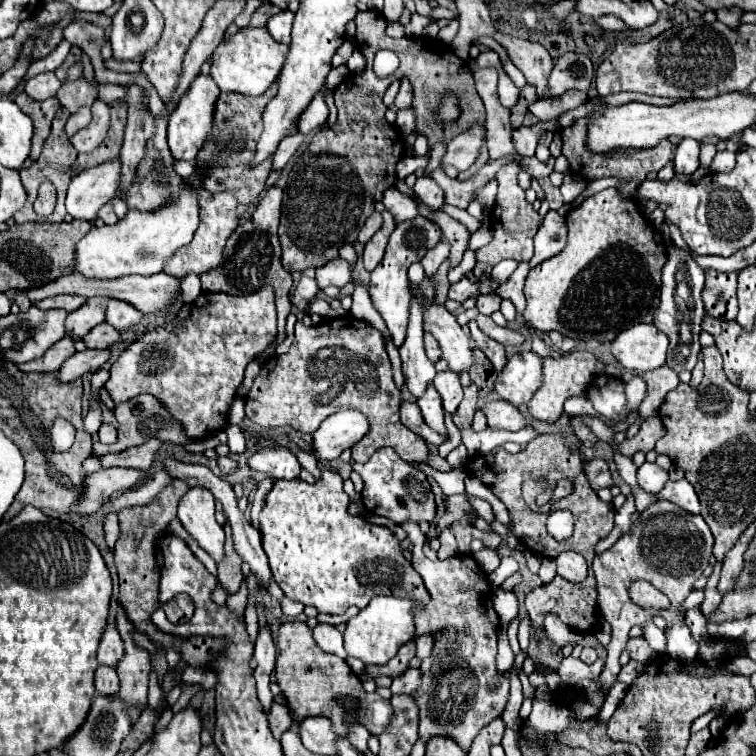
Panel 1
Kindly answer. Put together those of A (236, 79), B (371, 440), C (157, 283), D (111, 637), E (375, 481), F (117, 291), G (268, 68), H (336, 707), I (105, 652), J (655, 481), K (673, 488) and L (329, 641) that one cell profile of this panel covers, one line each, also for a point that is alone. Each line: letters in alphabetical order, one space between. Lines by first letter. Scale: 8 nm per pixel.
A G
B
C F
D I
E
H
J
K
L

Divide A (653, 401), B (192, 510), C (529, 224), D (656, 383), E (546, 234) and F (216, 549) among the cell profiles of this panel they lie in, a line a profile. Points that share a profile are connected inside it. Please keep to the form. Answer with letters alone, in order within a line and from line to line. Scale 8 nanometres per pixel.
A D
B F
C
E

